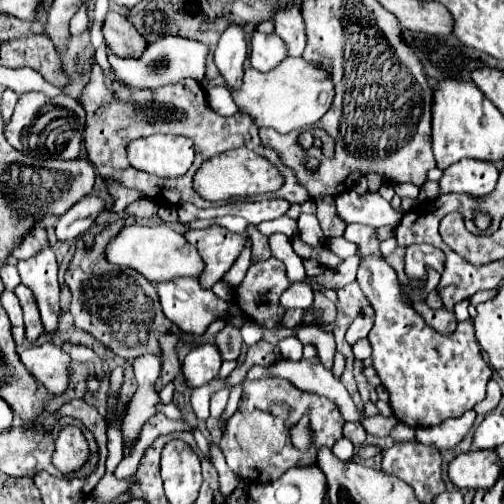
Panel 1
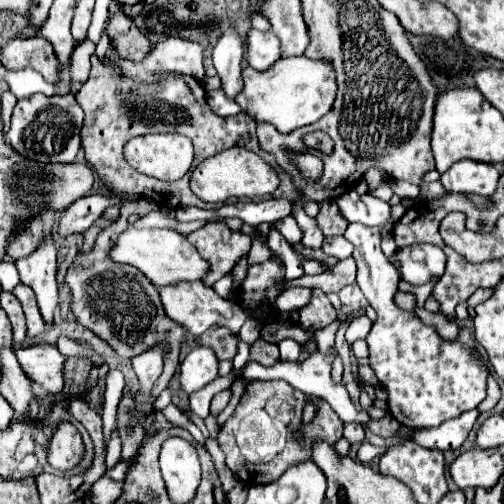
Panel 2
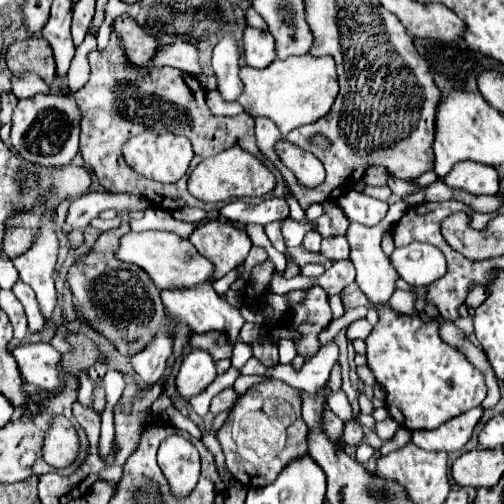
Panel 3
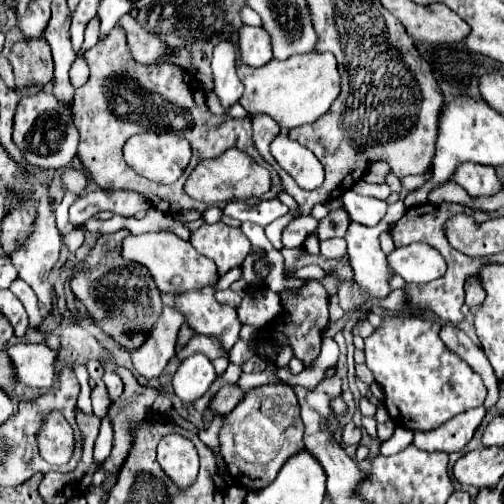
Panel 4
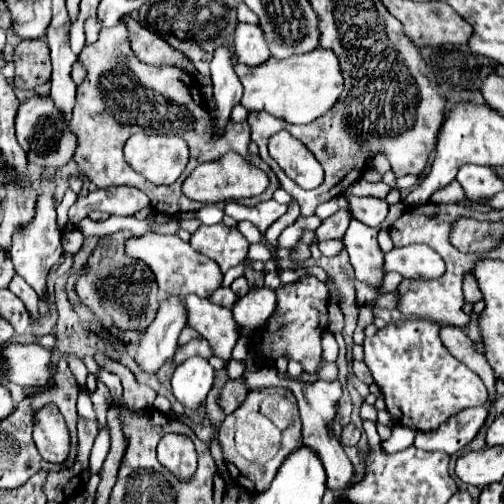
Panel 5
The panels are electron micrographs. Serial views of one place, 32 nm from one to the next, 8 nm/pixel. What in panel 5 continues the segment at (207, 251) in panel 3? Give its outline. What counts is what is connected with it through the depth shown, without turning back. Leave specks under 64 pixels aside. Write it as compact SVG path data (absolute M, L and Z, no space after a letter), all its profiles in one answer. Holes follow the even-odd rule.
M222 222L214 226L200 226L192 234L190 244L200 254L212 258L220 266L222 274L228 268L238 266L248 254L248 246L250 246L250 242L240 234L238 228L230 228Z

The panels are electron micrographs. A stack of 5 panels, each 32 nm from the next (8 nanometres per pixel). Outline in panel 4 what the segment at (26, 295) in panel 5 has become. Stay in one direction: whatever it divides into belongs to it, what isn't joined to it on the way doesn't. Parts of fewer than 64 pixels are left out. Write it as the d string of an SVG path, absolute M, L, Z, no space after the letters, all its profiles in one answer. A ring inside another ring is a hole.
M16 278L16 282L10 286L10 290L12 290L12 292L18 296L18 300L24 304L24 308L26 308L26 312L28 312L30 328L38 328L38 326L42 324L44 316L40 314L38 298L36 298L36 294L32 292L32 288L30 288L30 286L28 286L24 280Z

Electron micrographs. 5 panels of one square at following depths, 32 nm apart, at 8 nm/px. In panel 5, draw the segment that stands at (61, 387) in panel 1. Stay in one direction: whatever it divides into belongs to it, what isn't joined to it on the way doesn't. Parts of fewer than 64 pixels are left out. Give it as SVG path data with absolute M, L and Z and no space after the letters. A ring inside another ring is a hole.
M10 344L2 350L6 362L4 378L12 384L48 388L52 384L52 352L40 344Z

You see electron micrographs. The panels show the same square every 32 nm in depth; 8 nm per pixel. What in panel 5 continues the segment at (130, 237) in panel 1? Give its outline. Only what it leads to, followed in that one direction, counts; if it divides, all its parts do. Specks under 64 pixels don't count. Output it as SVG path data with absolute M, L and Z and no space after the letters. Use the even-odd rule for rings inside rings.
M148 232L144 236L132 236L126 240L126 254L150 266L156 284L164 296L186 296L186 294L200 294L206 296L220 288L222 272L214 260L196 252L188 242L182 242L176 234L156 234Z

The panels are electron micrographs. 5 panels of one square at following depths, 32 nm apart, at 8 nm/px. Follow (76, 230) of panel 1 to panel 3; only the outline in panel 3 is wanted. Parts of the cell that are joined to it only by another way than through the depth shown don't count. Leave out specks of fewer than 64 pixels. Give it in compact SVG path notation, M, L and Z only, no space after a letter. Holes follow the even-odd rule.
M88 192L76 200L72 200L66 216L66 224L70 230L86 230L90 220L94 220L100 212L114 208L122 212L128 208L130 212L146 208L148 202L134 194L112 194L112 192Z

